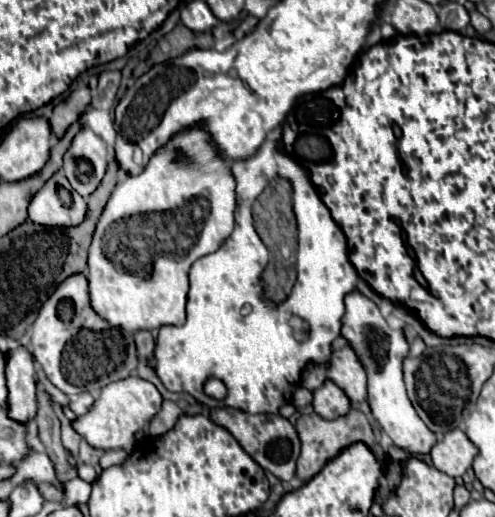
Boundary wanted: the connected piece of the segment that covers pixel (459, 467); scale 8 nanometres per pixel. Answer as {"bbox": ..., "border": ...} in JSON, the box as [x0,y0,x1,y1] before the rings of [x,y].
{"bbox":[430,428,478,478],"border":[[[454,428],[446,432],[442,440],[436,442],[430,456],[438,470],[456,478],[456,476],[464,476],[464,472],[472,466],[474,458],[478,456],[478,448],[460,428]]]}

